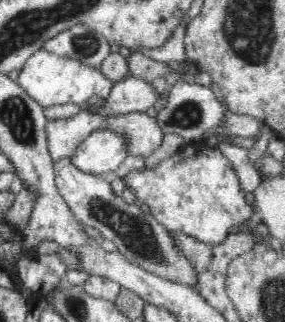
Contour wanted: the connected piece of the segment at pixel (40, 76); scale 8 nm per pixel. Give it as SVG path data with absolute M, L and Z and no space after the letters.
M44 49L35 51L34 55L26 60L24 67L20 70L18 75L18 85L20 85L22 89L25 89L26 93L28 93L30 97L33 97L34 101L37 101L43 108L62 104L76 104L80 106L85 102L92 101L94 98L98 100L104 99L107 97L107 94L110 93L113 84L110 79L102 74L100 68L97 66L90 66L81 61L60 57Z

